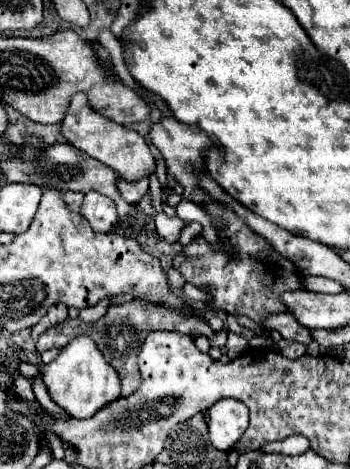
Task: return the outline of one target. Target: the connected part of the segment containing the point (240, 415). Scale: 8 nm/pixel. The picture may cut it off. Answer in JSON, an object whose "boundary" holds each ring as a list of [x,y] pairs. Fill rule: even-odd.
{"boundary":[[[224,398],[210,406],[210,424],[208,434],[210,442],[218,450],[232,450],[248,428],[248,408],[234,398]]]}

